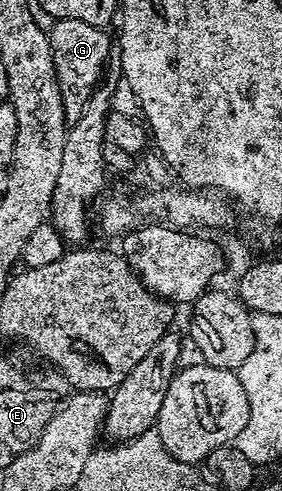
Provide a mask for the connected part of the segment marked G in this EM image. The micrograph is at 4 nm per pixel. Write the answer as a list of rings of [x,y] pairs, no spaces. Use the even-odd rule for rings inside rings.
[[[57,20],[47,29],[50,50],[54,58],[54,70],[62,94],[65,121],[71,122],[82,118],[82,110],[92,92],[100,83],[106,69],[108,58],[114,52],[114,40],[105,29],[89,26],[87,22],[77,20]]]

